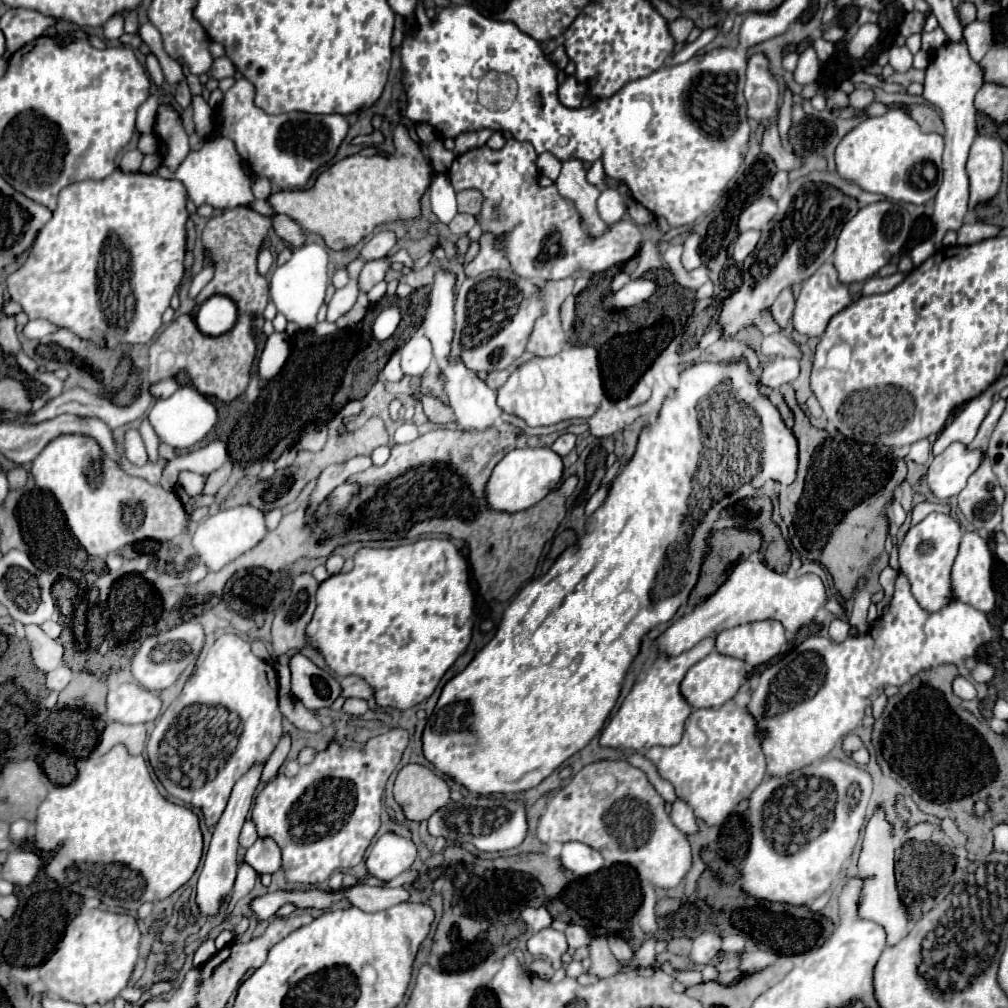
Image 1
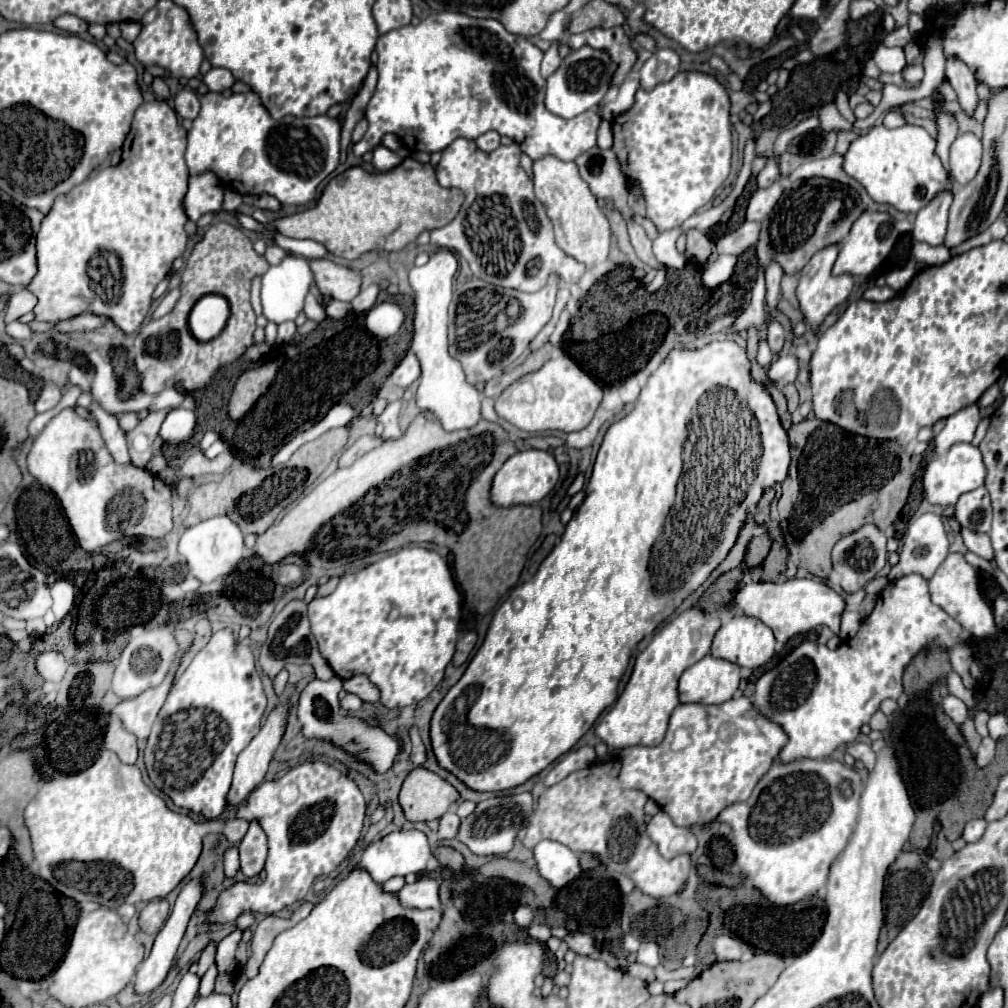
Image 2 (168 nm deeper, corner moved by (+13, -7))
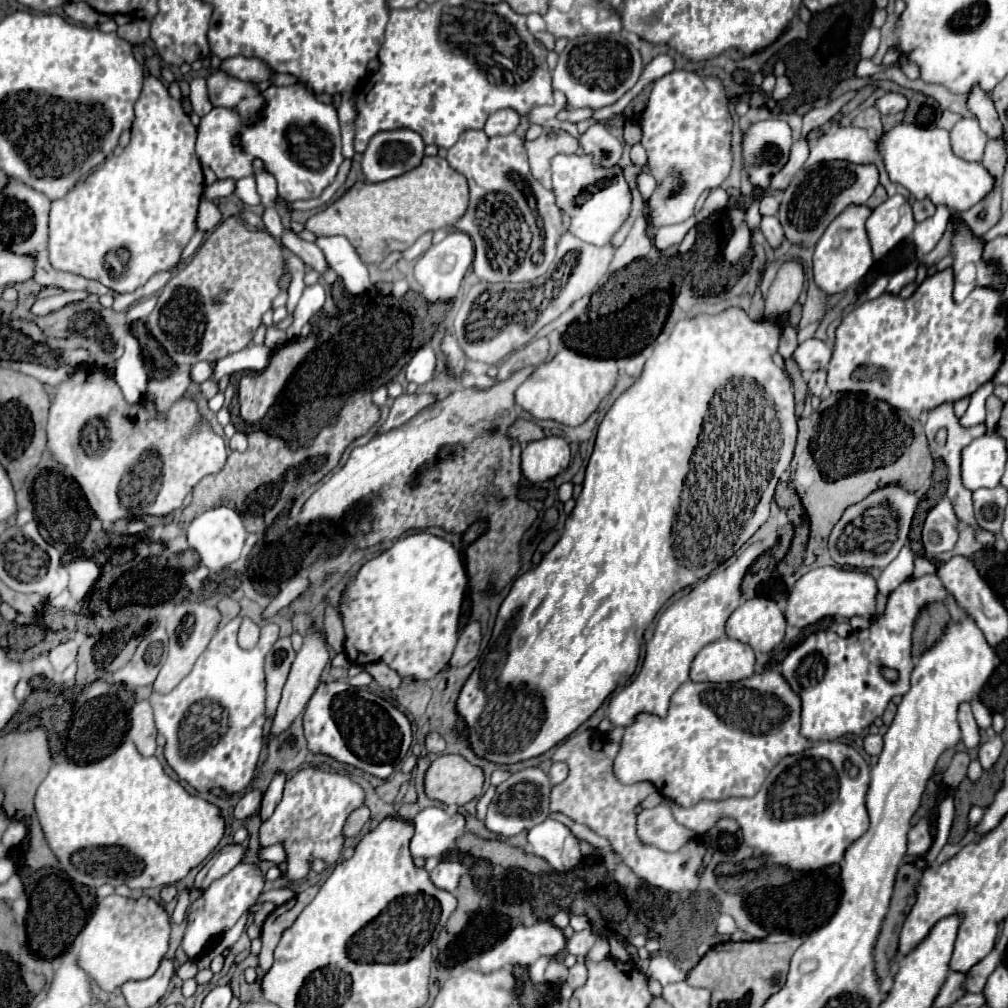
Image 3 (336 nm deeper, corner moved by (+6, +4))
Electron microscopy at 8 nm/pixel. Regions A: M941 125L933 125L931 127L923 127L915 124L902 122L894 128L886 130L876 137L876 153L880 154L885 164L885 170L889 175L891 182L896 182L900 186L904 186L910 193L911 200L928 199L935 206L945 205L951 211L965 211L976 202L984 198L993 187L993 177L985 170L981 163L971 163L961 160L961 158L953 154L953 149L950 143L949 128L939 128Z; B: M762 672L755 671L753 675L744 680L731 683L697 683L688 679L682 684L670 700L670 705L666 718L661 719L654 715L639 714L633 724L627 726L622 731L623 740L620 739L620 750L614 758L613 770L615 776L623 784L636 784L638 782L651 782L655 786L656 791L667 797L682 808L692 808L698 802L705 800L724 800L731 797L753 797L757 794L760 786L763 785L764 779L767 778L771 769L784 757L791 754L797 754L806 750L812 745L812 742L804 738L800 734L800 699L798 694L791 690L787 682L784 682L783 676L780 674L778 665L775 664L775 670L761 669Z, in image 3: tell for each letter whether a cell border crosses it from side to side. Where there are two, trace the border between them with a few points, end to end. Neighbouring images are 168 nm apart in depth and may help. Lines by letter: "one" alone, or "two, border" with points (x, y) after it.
A: one
B: one

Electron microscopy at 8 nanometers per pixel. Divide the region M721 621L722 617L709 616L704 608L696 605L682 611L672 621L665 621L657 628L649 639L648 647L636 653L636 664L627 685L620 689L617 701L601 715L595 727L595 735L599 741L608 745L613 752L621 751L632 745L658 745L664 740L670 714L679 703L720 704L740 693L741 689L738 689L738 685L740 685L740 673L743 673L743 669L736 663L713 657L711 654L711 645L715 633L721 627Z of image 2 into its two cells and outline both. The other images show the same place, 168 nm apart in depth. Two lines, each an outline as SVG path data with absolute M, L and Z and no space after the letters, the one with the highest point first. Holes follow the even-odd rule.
M696 605L686 609L686 611L682 611L672 621L665 621L662 626L657 628L649 639L648 647L636 653L636 664L630 679L627 681L627 685L620 689L617 701L601 715L598 725L595 727L595 735L599 741L608 745L613 752L621 751L632 745L654 746L660 744L664 740L670 714L681 703L678 692L680 677L688 667L700 661L702 657L706 657L706 654L711 654L711 645L715 633L721 627L721 621L722 617L709 616L704 611L704 608Z
M706 654L688 667L679 680L681 703L720 704L740 693L740 673L736 663Z

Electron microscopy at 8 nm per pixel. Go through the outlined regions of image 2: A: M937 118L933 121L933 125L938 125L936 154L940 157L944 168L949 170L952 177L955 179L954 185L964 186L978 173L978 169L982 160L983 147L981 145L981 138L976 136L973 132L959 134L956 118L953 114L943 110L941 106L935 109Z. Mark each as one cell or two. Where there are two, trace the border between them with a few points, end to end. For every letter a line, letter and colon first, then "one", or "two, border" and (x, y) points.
A: two, border (958, 133), (948, 149), (949, 169)

